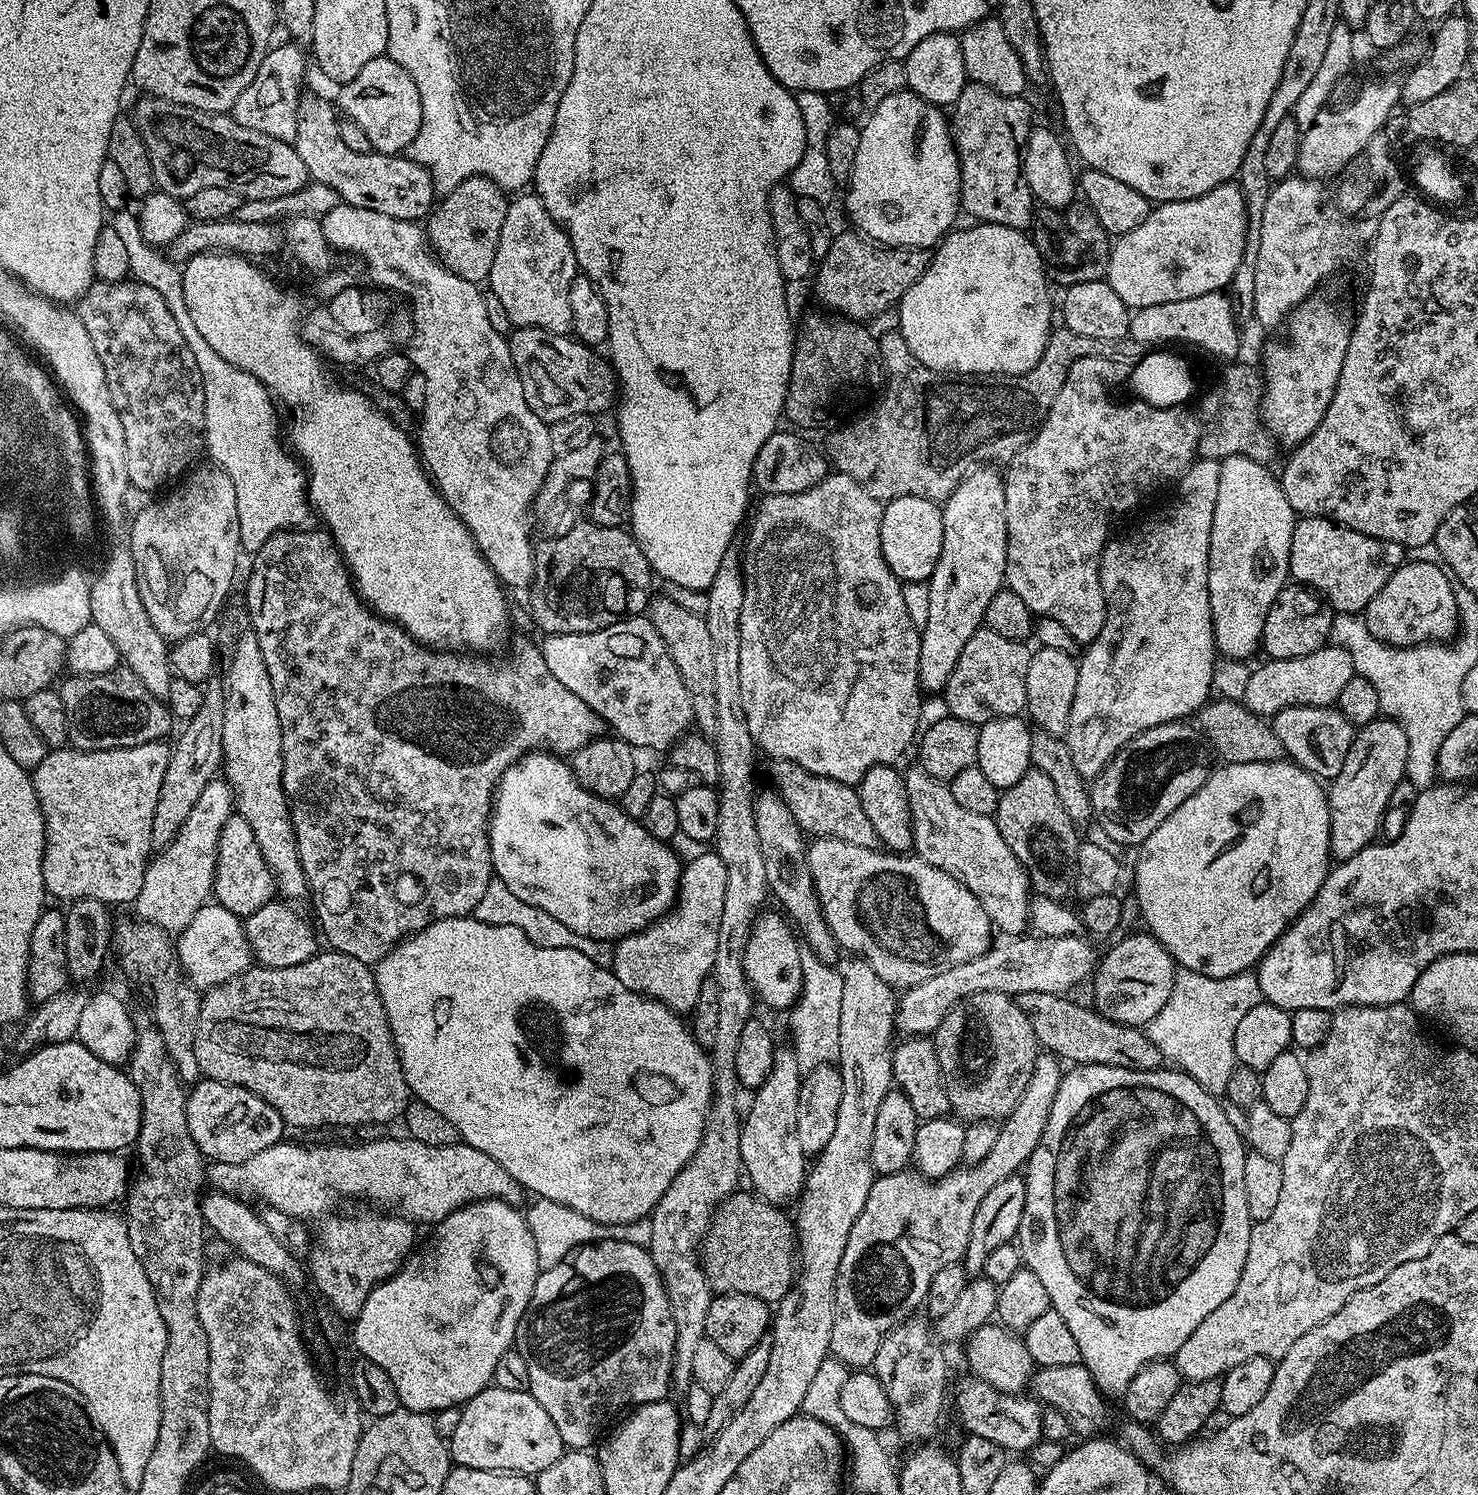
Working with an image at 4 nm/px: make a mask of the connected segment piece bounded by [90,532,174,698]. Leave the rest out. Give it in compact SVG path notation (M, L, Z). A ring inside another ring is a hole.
M116 532L112 536L116 545L108 552L104 565L100 568L96 580L90 584L91 623L96 624L118 646L118 654L123 667L129 668L150 690L150 694L166 698L170 694L170 684L174 677L169 641L164 639L158 630L154 630L154 622L150 622L150 614L146 614L146 606L142 606L142 598L136 581L136 567L131 547L125 543L126 536Z

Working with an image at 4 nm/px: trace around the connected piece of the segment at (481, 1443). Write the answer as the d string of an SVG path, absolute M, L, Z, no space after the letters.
M495 1386L484 1388L463 1405L462 1418L450 1437L450 1460L453 1465L491 1472L519 1472L521 1476L529 1478L546 1470L546 1466L554 1466L554 1462L558 1462L558 1458L562 1458L565 1451L562 1434L558 1434L558 1426L550 1422L550 1414L546 1414L546 1410L538 1406L531 1392L502 1390Z

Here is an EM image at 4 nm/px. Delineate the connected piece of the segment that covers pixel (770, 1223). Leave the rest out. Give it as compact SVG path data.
M737 1190L725 1198L716 1215L712 1217L712 1226L708 1229L702 1244L702 1263L708 1285L713 1293L750 1294L765 1300L768 1305L775 1305L784 1299L784 1295L792 1289L798 1275L798 1241L796 1225L787 1216L783 1207L770 1204L767 1200L751 1191Z

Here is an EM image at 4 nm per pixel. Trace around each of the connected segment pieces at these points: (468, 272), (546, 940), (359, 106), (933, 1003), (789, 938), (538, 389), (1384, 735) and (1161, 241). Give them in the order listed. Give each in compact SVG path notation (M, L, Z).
M485 176L466 178L454 190L443 193L426 220L426 235L436 259L466 282L479 285L487 281L509 203L504 189Z
M493 878L490 886L486 886L486 894L482 894L481 900L478 901L474 916L475 919L494 926L514 926L516 929L522 930L522 934L526 934L526 938L530 938L530 942L534 942L534 946L578 950L582 954L586 954L586 958L590 958L590 962L594 962L598 966L608 968L611 965L613 945L609 941L595 940L586 938L582 934L574 934L574 930L570 930L570 926L562 926L562 922L558 922L558 918L546 914L546 910L538 910L538 906L530 906L530 902L522 902L522 898L510 894L510 886L506 886L506 882L501 880Z
M386 54L374 58L374 62L366 62L366 66L362 66L362 74L343 84L339 92L339 111L347 119L358 122L366 138L370 138L373 152L395 156L412 145L422 126L422 98L418 98L418 86L414 86L414 78L410 78L410 74L402 70L398 62Z
M1023 934L1008 938L1004 940L1005 944L989 946L982 954L970 958L970 962L962 962L962 966L942 970L926 978L926 982L918 982L913 988L903 989L896 1005L896 1032L908 1038L931 1037L939 1030L941 1022L946 1014L950 1014L952 1007L974 994L1001 992L1015 998L1031 992L1071 993L1071 988L1084 979L1087 981L1098 965L1098 952L1083 938L1085 939L1080 934L1062 938Z
M767 912L757 915L748 944L744 947L744 973L759 1003L761 1000L772 1008L788 1010L796 1004L803 986L802 965L799 961L802 948L794 942L798 936L790 927L789 921L783 915L780 917Z
M513 327L507 341L510 358L522 382L522 394L526 394L526 406L530 406L530 410L534 410L534 414L538 414L538 418L542 418L545 424L551 426L562 418L570 418L570 414L601 414L600 412L606 411L612 403L617 403L616 370L603 355L600 357L596 353L599 351L595 347L584 344L571 335L547 332L541 328Z
M1375 720L1353 735L1350 754L1346 754L1342 770L1338 770L1327 789L1328 809L1332 819L1330 856L1333 861L1354 858L1358 850L1367 848L1381 835L1380 823L1390 802L1390 794L1394 786L1406 778L1407 753L1406 730L1402 730L1397 720Z
M1239 183L1223 184L1193 200L1160 202L1153 207L1142 226L1130 230L1112 244L1106 279L1114 294L1118 294L1130 310L1158 306L1161 300L1198 298L1200 292L1219 292L1232 283L1232 274L1240 265L1247 233L1246 202L1240 197Z

